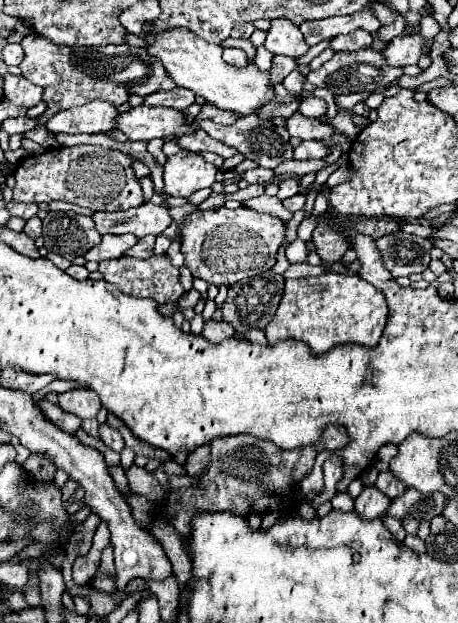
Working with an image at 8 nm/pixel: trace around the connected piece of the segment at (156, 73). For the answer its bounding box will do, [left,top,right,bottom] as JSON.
[19,34,175,122]

